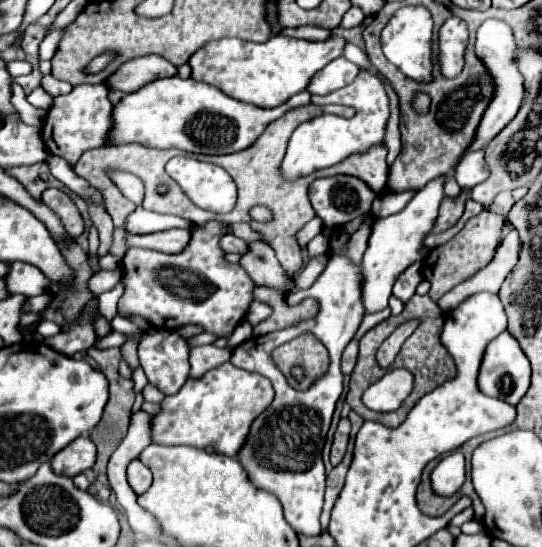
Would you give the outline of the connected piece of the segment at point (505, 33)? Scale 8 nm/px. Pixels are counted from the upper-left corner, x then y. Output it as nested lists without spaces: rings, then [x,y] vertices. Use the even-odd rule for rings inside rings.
[[[486,20],[478,32],[476,32],[476,54],[484,60],[484,64],[488,64],[488,70],[492,72],[494,84],[496,84],[496,96],[492,98],[492,108],[488,108],[488,112],[484,114],[484,120],[480,122],[476,140],[472,144],[470,150],[480,150],[486,146],[488,140],[492,140],[492,136],[496,136],[496,132],[500,132],[500,128],[504,128],[504,124],[508,124],[508,120],[512,120],[512,116],[516,116],[522,96],[524,96],[524,86],[522,86],[522,76],[516,68],[516,60],[514,60],[514,36],[512,30],[508,28],[508,24],[500,22],[500,20]]]

